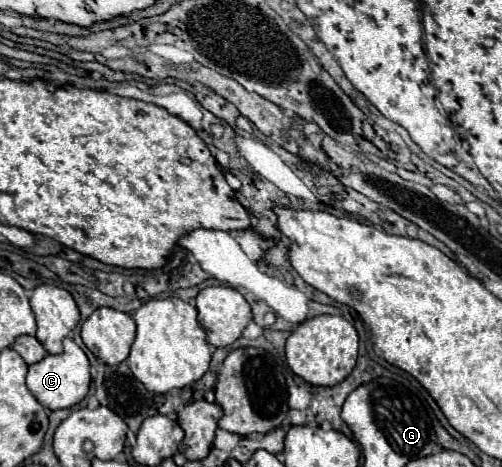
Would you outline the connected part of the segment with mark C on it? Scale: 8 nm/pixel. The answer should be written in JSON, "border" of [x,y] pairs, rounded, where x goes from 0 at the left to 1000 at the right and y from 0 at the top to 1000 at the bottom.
{"border":[[[129,724],[125,728],[125,758],[118,758],[118,762],[94,758],[82,775],[58,784],[54,831],[98,878],[141,874],[141,869],[157,865],[177,839],[177,827],[181,827],[181,797],[177,792],[181,792],[181,784],[177,784],[173,758],[141,724]]]}

